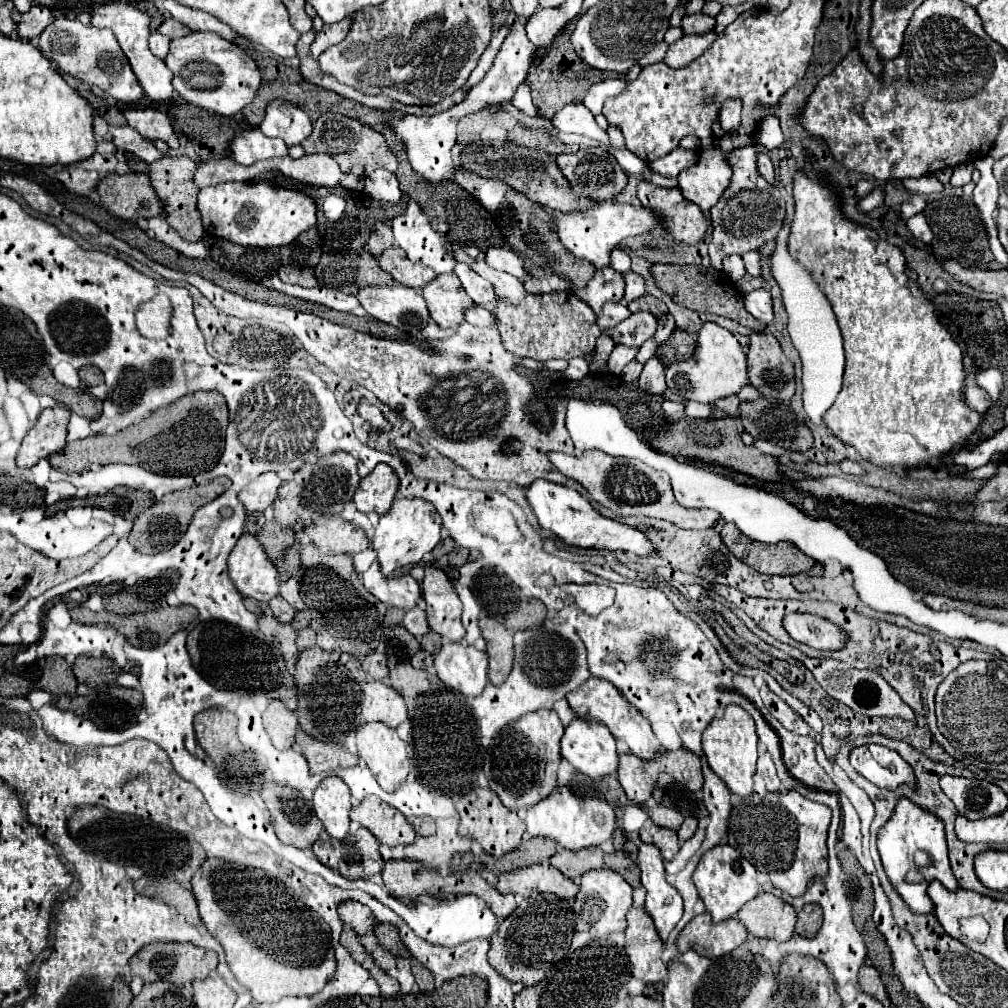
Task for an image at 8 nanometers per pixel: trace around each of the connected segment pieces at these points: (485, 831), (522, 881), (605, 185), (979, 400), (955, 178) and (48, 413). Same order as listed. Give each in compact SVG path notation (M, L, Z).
M476 787L470 793L466 793L458 801L458 813L460 813L460 827L458 835L476 839L488 855L506 855L514 851L522 843L522 833L524 833L524 821L516 815L516 811L510 811L508 807L502 805L502 801L490 791Z
M548 863L514 871L514 875L500 875L496 889L502 895L506 893L524 895L536 889L540 893L558 895L558 899L564 899L564 901L572 901L578 893L578 885L574 885L572 879L566 879L560 871L554 871L554 867L550 867Z
M584 147L570 155L558 155L556 161L558 161L558 167L562 167L562 173L566 175L566 179L570 179L570 185L574 185L574 191L578 191L578 195L586 195L598 203L610 201L628 183L628 175L604 147Z
M966 373L964 399L966 399L966 403L970 403L970 407L972 407L974 411L978 411L980 415L984 415L984 413L988 411L988 407L990 407L990 397L988 397L988 393L986 393L984 389L976 387L974 379L976 379L976 373L974 373L974 375Z
M964 163L964 165L960 165L960 167L954 167L954 175L952 175L952 181L950 181L950 183L952 183L954 187L962 187L962 185L970 183L972 169L974 169L972 163Z
M66 407L44 409L36 425L26 433L16 465L34 467L40 459L52 453L60 453L66 447L66 427L70 421L70 411Z

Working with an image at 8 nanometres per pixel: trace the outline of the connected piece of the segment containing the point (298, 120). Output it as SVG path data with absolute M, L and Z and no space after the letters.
M270 101L260 129L268 137L280 137L286 145L298 145L312 133L308 115L290 101Z

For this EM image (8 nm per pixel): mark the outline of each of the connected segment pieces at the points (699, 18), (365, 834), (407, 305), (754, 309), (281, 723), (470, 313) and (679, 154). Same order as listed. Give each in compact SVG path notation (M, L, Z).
M702 11L700 13L692 13L692 15L686 15L682 19L684 35L702 35L702 33L708 33L708 31L714 29L714 25L716 25L716 19L704 15Z
M360 827L354 835L348 835L342 841L322 841L312 845L314 855L320 863L330 869L336 869L342 877L364 879L370 875L380 875L384 869L384 859L380 855L380 843L374 835Z
M384 285L384 287L364 287L358 291L358 301L366 309L370 317L426 317L428 323L428 309L420 291L406 287L406 285Z
M756 289L748 295L744 295L744 307L750 315L754 315L758 321L770 325L774 319L774 311L772 311L772 297L768 289Z
M272 701L264 713L264 727L276 749L290 749L298 731L296 713L288 711L282 701Z
M472 305L466 313L464 313L464 319L468 321L468 323L472 323L472 325L496 325L494 323L494 315L488 311L488 309L484 309L484 307L480 307L480 305Z
M674 149L668 155L656 159L650 163L650 169L668 177L678 177L680 171L684 171L686 167L694 165L698 159L698 151L690 151L690 149Z

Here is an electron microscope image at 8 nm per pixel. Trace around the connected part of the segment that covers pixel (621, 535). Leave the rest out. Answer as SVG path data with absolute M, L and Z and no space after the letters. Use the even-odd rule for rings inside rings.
M538 479L532 483L532 487L526 489L526 497L528 497L538 521L540 521L540 527L558 535L566 545L584 547L584 549L630 551L630 553L640 555L640 557L656 553L654 545L650 543L650 539L642 531L600 515L592 507L592 503L586 497L582 497L576 489Z

